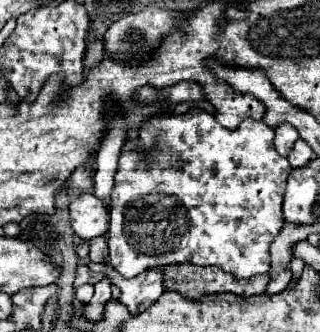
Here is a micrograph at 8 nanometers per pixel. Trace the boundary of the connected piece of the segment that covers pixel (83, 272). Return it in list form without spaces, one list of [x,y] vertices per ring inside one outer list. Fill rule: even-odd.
[[[80,263],[80,265],[78,265],[78,271],[76,271],[74,287],[80,287],[80,285],[84,285],[84,283],[94,285],[94,283],[98,283],[100,279],[102,279],[102,275],[100,275],[100,273],[94,273],[94,271],[90,271],[90,269],[88,269],[88,265],[86,265],[86,263]]]

